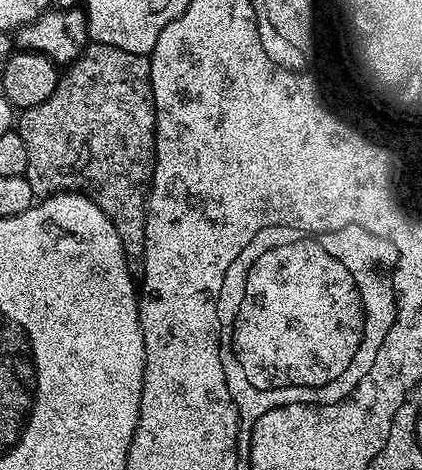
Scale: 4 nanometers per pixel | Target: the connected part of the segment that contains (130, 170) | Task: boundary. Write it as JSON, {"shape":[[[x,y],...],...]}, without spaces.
{"shape":[[[88,43],[83,53],[66,65],[65,71],[57,82],[57,90],[41,102],[41,106],[22,109],[17,120],[17,131],[25,142],[25,150],[29,154],[27,163],[27,181],[33,186],[36,197],[46,198],[56,192],[82,192],[115,224],[117,234],[123,243],[125,254],[132,261],[142,261],[145,250],[145,222],[147,221],[147,193],[151,190],[151,179],[155,173],[155,99],[151,89],[151,62],[147,56],[129,54],[129,50],[117,50],[117,46]]]}

